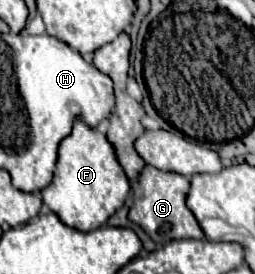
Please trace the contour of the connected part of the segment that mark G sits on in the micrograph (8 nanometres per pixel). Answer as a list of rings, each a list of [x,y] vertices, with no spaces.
[[[146,166],[134,184],[134,204],[130,208],[128,218],[136,222],[158,246],[164,246],[172,240],[182,238],[204,238],[202,228],[198,226],[194,214],[186,206],[186,194],[188,194],[190,182],[186,176],[174,174],[174,172],[162,172],[154,166]]]

